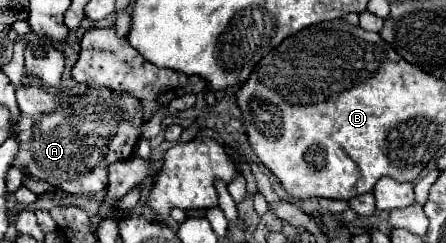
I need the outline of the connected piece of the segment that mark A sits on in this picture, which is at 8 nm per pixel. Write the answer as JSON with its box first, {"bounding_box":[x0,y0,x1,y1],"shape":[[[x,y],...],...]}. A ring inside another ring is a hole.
{"bounding_box":[16,85,142,195],"shape":[[[24,85],[16,91],[16,97],[18,97],[20,111],[22,111],[20,125],[16,125],[16,133],[20,133],[20,157],[16,159],[16,167],[20,167],[26,175],[34,175],[42,181],[48,181],[50,185],[58,187],[60,191],[66,191],[66,193],[72,193],[72,195],[80,195],[80,193],[82,195],[96,195],[96,193],[104,191],[106,185],[108,185],[106,167],[110,163],[116,163],[116,161],[132,155],[134,149],[136,149],[136,141],[140,137],[140,125],[142,125],[142,107],[140,107],[140,101],[126,91],[112,91],[108,87],[94,87],[94,85],[76,85],[76,87],[70,87],[70,89],[62,89],[62,95],[60,95],[56,91],[46,91],[46,89],[36,87],[36,85]]]}

